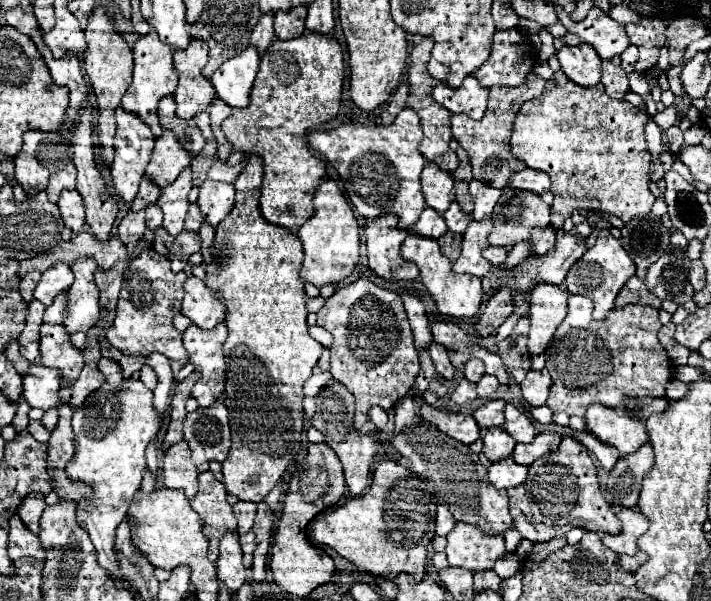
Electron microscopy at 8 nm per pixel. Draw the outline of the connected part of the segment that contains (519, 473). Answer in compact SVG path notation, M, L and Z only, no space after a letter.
M512 457L500 459L488 467L488 479L496 489L518 487L526 481L526 477L528 477L528 467L518 465Z

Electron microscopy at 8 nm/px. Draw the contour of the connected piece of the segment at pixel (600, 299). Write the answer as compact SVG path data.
M600 231L594 245L570 267L564 285L570 293L586 295L594 301L594 319L606 319L608 313L614 309L616 295L634 275L636 275L636 265L630 259L630 255L624 251L620 239L612 237L610 231Z

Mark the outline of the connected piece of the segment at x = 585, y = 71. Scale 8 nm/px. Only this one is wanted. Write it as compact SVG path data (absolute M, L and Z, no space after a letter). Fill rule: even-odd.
M564 45L556 53L562 71L580 87L594 87L600 83L600 63L602 59L592 49L592 45Z

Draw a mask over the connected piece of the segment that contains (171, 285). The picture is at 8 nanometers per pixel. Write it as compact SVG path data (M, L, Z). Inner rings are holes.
M156 251L140 253L140 257L136 257L124 271L124 283L116 305L116 319L112 329L106 331L110 345L118 347L124 355L148 357L150 353L158 351L170 361L178 361L182 365L188 363L188 353L182 345L182 333L172 323L174 315L180 313L184 281L186 273L174 273L170 269L168 257L160 257Z

